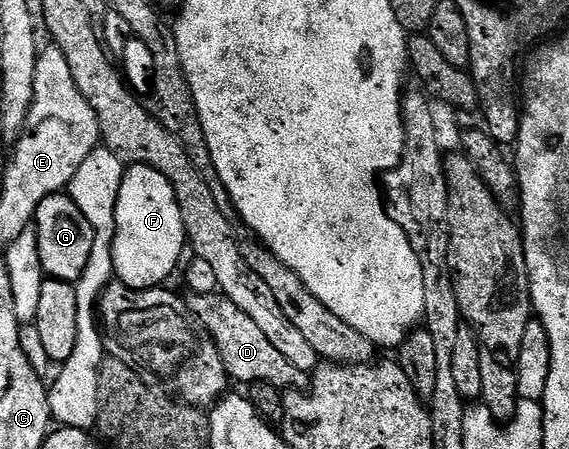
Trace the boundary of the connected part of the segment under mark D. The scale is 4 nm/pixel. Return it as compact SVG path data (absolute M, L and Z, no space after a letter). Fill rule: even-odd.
M191 294L189 305L198 322L217 344L228 375L234 381L236 378L239 382L268 382L269 385L283 390L282 392L291 392L308 385L308 371L297 368L277 348L277 344L273 344L273 340L269 340L269 336L261 332L261 327L249 315L241 312L241 308L237 308L237 304L233 304L233 300L229 300L226 294Z

